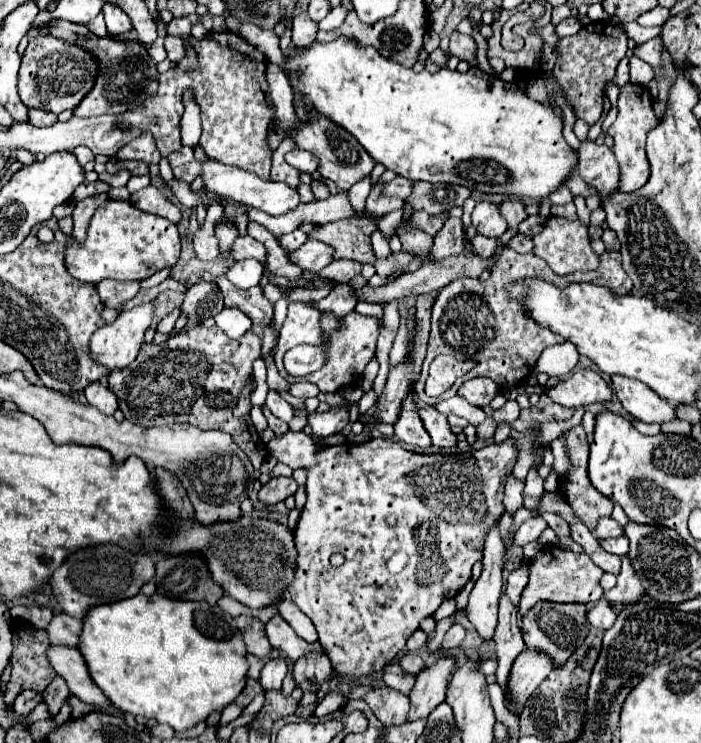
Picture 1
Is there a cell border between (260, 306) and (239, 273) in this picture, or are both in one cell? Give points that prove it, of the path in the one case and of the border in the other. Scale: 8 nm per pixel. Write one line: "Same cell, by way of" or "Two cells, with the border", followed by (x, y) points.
Two cells, with the border (226, 275), (226, 277), (234, 285), (236, 285), (236, 287), (239, 287), (240, 289), (247, 289), (250, 287), (255, 287), (256, 285), (260, 284)

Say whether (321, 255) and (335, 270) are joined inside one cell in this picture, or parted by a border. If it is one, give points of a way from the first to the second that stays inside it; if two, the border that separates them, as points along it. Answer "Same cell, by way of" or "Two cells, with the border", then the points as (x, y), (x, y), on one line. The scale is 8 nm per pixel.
Two cells, with the border (303, 270), (319, 272), (322, 269), (324, 269), (324, 267), (332, 263), (335, 259)

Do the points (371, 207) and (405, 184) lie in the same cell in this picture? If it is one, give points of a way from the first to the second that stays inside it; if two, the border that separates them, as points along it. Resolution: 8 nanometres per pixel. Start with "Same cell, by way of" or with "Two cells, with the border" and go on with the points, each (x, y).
Two cells, with the border (382, 183), (381, 192), (383, 196), (395, 197), (404, 200)

